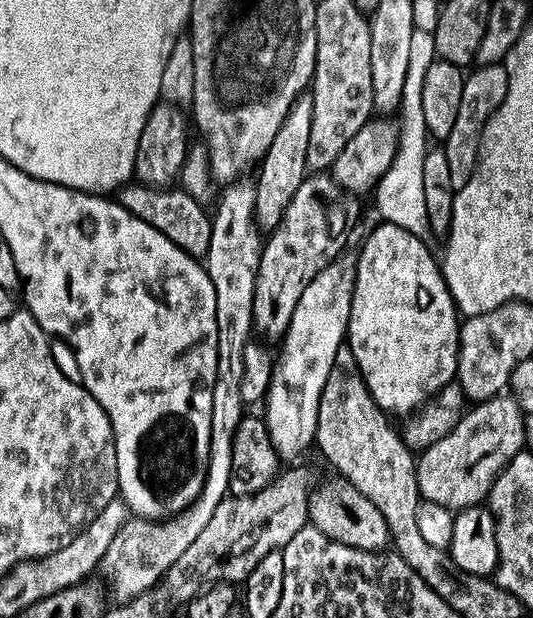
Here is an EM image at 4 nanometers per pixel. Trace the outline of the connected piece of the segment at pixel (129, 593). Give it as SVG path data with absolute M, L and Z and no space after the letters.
M242 179L220 192L221 198L220 195L216 198L217 210L211 213L210 246L203 258L207 275L215 287L215 323L219 327L219 359L215 371L215 391L211 391L211 447L205 485L199 496L176 517L148 521L145 517L130 516L123 527L119 527L119 535L115 535L111 547L107 547L107 555L103 555L99 566L100 576L105 576L104 584L108 592L113 592L114 602L130 601L153 588L171 567L171 563L175 563L175 559L179 559L179 555L191 547L199 531L207 527L215 507L219 507L223 498L230 496L233 432L247 413L247 402L241 394L243 347L250 345L255 333L255 279L263 248L263 237L253 218L256 190L257 186L252 180Z

